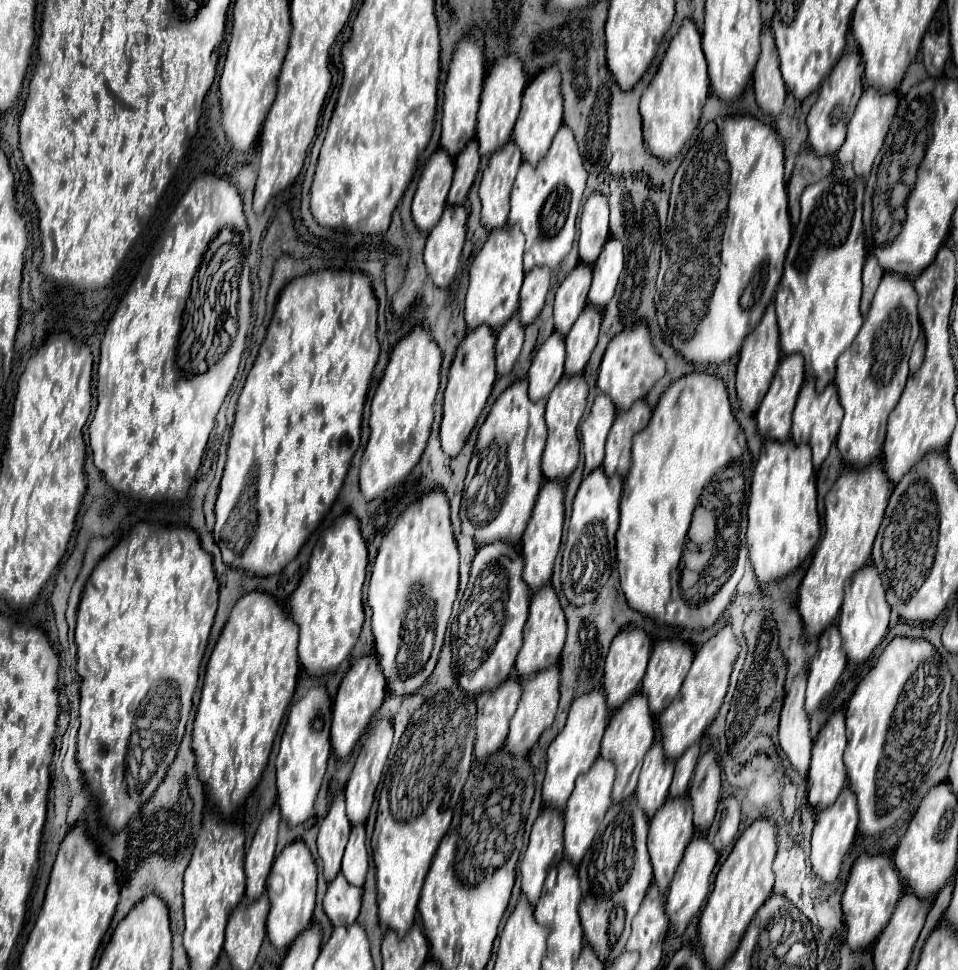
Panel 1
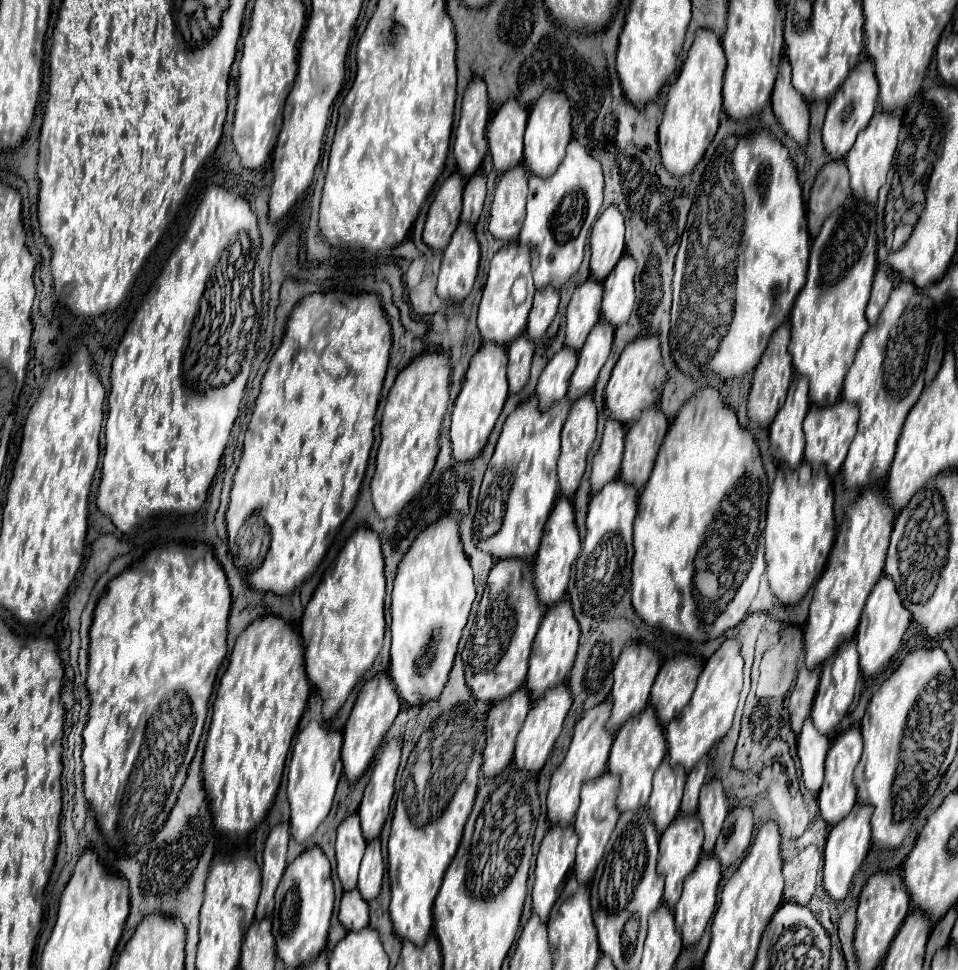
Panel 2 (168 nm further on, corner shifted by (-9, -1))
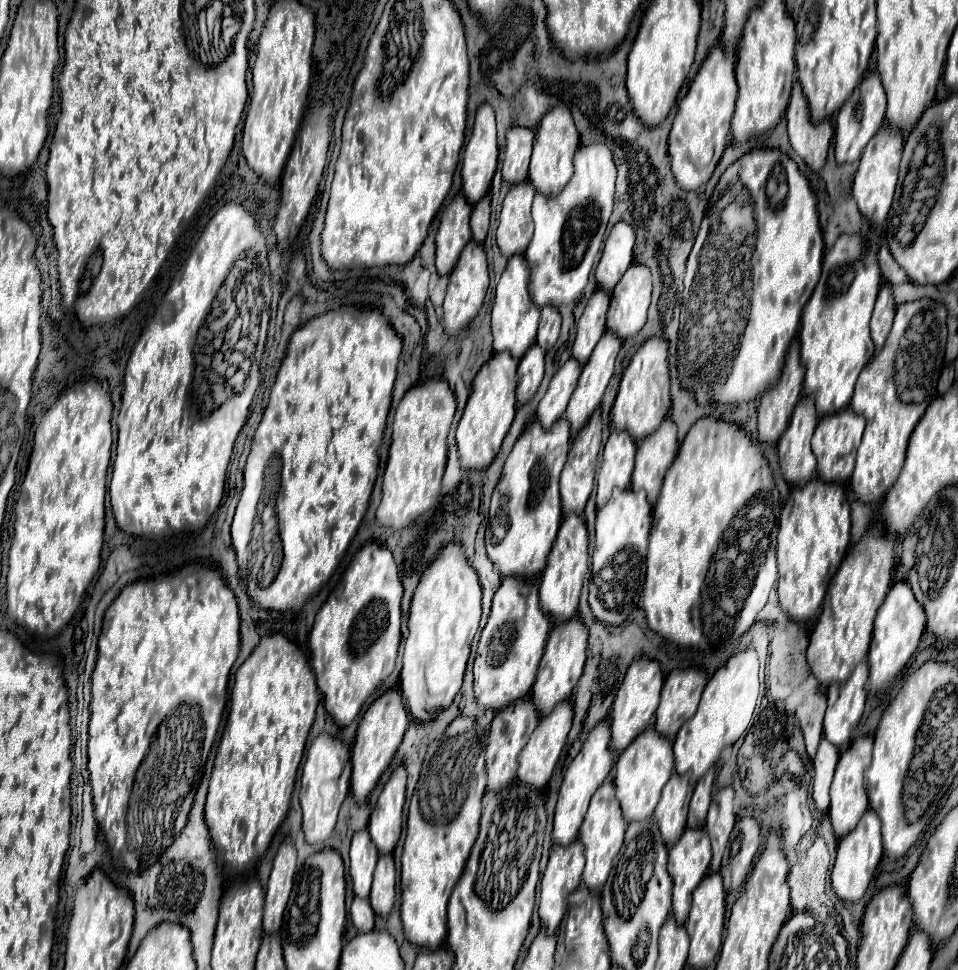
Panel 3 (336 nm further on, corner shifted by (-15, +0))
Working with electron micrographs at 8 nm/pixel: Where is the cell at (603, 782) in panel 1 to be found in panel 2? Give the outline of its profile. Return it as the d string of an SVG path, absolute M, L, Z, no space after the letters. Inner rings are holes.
M606 771L598 779L592 779L592 781L582 785L580 807L576 811L576 821L574 821L574 829L576 829L576 833L580 837L578 851L576 851L574 873L576 873L580 883L586 883L594 875L594 871L596 871L602 855L604 855L604 847L606 847L606 843L608 843L608 839L610 839L610 835L614 831L614 825L616 825L618 815L620 815L618 809L616 809L618 789L620 789L620 779L618 779L618 775L614 775L610 771Z

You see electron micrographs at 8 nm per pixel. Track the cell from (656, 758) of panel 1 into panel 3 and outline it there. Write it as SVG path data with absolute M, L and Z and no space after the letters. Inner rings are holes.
M672 774L672 778L662 790L662 798L654 812L662 840L668 846L678 842L680 834L686 828L690 798L692 798L692 786L688 778L680 778L680 774Z

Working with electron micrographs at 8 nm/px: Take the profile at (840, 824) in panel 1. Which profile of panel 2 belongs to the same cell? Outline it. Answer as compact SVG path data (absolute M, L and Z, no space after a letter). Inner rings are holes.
M856 803L854 809L842 821L838 821L828 833L826 847L824 847L824 889L836 901L846 897L850 883L852 883L852 877L854 877L854 873L858 871L858 867L862 865L862 861L868 853L868 847L870 847L870 817L872 817L872 807Z

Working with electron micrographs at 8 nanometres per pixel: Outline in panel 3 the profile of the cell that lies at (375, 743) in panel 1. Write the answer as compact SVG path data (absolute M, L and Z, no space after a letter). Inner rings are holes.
M398 766L386 782L370 816L368 832L380 854L390 854L402 834L402 808L406 802L406 768Z

